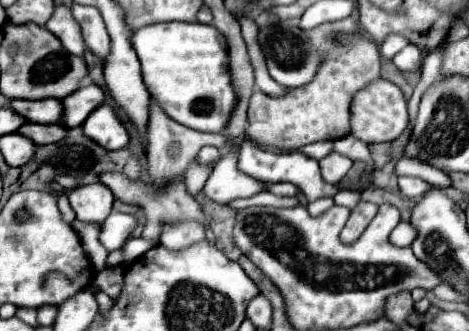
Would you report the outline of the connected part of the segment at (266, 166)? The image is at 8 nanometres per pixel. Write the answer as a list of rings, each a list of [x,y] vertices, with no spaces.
[[[244,142],[240,146],[240,158],[238,158],[238,170],[260,180],[260,182],[292,182],[296,186],[302,188],[304,196],[308,198],[308,202],[314,202],[318,198],[334,198],[336,192],[338,192],[338,186],[334,184],[326,184],[320,176],[320,168],[318,168],[318,162],[304,156],[304,154],[298,154],[298,152],[292,152],[292,154],[272,154],[272,152],[262,152],[258,146],[250,144],[250,142]]]

